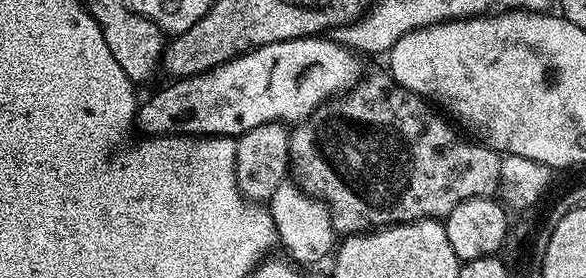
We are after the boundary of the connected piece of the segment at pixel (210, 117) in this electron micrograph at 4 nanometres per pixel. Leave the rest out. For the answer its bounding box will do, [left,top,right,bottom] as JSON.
[136,34,363,138]

